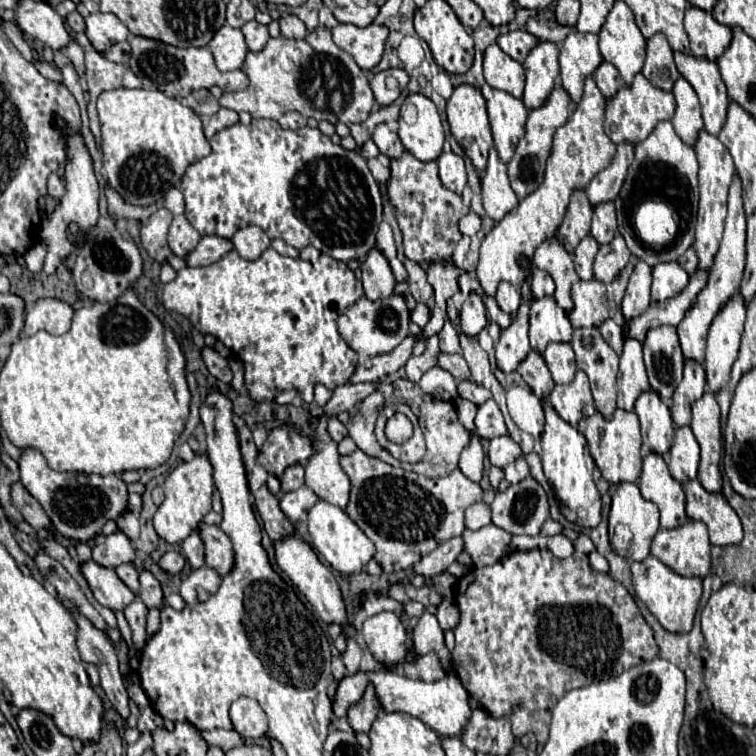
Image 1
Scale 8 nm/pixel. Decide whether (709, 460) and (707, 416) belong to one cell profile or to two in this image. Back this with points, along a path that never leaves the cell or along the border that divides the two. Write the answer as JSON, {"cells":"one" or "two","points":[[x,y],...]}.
{"cells":"one","points":[[706,439]]}

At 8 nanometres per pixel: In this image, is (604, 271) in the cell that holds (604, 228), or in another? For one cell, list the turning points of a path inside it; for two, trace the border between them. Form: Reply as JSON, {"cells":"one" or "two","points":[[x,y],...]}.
{"cells":"two","points":[[599,245],[609,244],[614,239],[614,236],[617,233]]}

